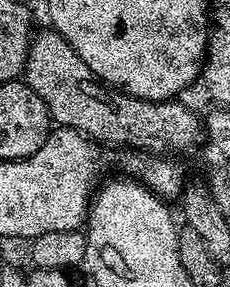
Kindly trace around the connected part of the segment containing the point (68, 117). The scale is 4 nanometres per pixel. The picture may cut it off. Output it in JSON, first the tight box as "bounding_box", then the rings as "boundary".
{"bounding_box":[25,30,205,154],"boundary":[[[46,30],[34,37],[27,47],[27,66],[25,69],[25,83],[34,90],[45,102],[47,111],[56,125],[64,128],[76,128],[78,132],[86,134],[100,145],[124,144],[127,150],[142,150],[147,154],[179,154],[175,152],[191,152],[200,147],[205,139],[205,124],[191,108],[178,104],[178,99],[170,100],[141,100],[136,96],[129,96],[126,92],[116,91],[115,100],[110,96],[108,85],[98,80],[81,62],[81,58],[65,42],[60,32]]]}

